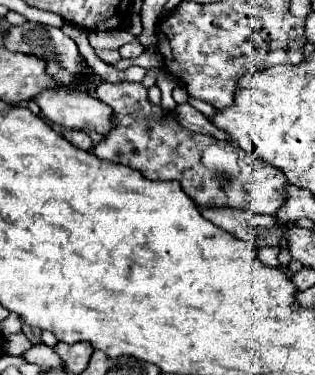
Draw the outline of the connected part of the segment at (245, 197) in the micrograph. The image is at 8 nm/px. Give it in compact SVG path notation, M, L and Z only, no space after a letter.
M101 83L95 91L95 97L99 101L105 101L105 105L111 107L113 111L113 127L107 135L103 135L103 139L93 147L93 153L99 157L99 159L105 159L105 161L113 161L113 163L119 163L119 165L129 165L137 171L141 171L147 179L153 179L153 181L167 181L167 179L173 179L173 181L179 181L183 191L199 205L199 207L231 207L231 209L247 209L247 211L253 211L253 213L267 213L267 215L277 215L281 203L285 203L285 187L287 187L287 181L285 181L285 175L281 169L265 163L263 159L255 159L255 157L247 157L243 155L239 159L239 175L237 177L225 177L225 175L217 175L217 173L211 173L203 159L201 159L201 153L211 145L215 143L217 139L213 139L211 135L203 135L203 133L193 133L185 127L181 127L175 117L159 107L159 105L153 105L147 97L147 89L143 87L143 83Z

